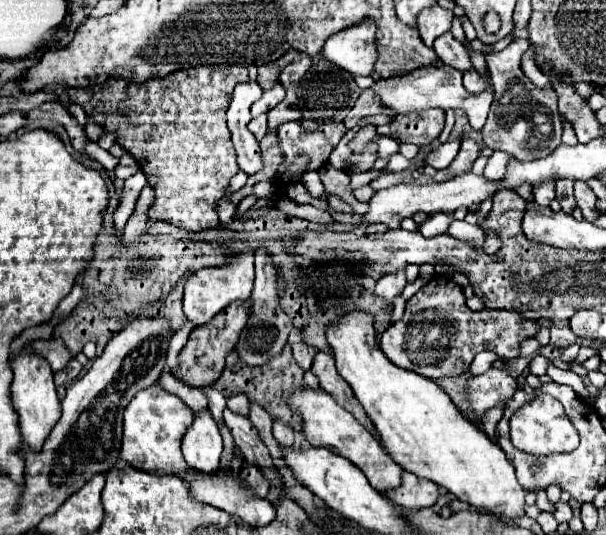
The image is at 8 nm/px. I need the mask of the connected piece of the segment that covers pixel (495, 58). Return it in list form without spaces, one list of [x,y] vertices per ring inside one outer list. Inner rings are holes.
[[[514,40],[502,52],[488,52],[484,46],[490,80],[494,88],[494,102],[488,120],[482,128],[482,142],[492,150],[502,150],[520,162],[552,154],[562,142],[562,116],[558,112],[558,98],[552,88],[534,86],[520,68],[520,58],[528,50],[528,40]]]

